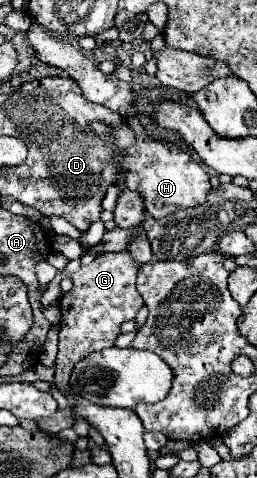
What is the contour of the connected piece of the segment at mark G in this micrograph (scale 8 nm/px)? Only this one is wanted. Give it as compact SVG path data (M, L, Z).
M129 250L99 254L89 266L81 266L71 274L73 288L61 298L61 330L59 330L59 354L55 364L55 382L61 392L73 394L69 386L69 376L73 366L95 350L113 346L120 335L121 322L137 316L143 300L137 292L135 280L139 272L139 262L133 260Z

